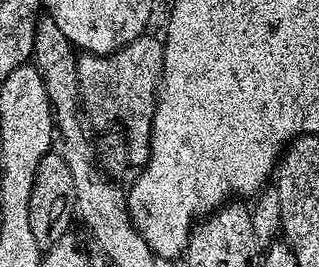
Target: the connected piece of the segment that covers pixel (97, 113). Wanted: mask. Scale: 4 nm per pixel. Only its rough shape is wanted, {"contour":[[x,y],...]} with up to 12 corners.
{"contour":[[146,31],[77,57],[79,105],[150,152],[165,46]]}

